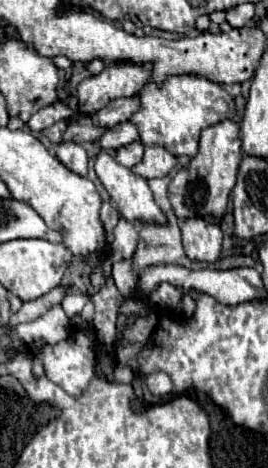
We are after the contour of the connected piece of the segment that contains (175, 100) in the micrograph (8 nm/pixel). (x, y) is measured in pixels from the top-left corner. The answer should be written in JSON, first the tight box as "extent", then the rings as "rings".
{"extent":[133,75,235,157],"rings":[[[177,75],[169,77],[163,87],[155,83],[147,83],[141,91],[141,111],[133,113],[133,123],[141,131],[143,145],[161,145],[171,149],[175,155],[193,157],[199,151],[199,135],[203,129],[221,123],[223,119],[235,119],[235,111],[231,109],[229,115],[219,115],[215,109],[217,101],[233,101],[233,97],[219,85],[211,83],[201,77],[193,75]]]}

